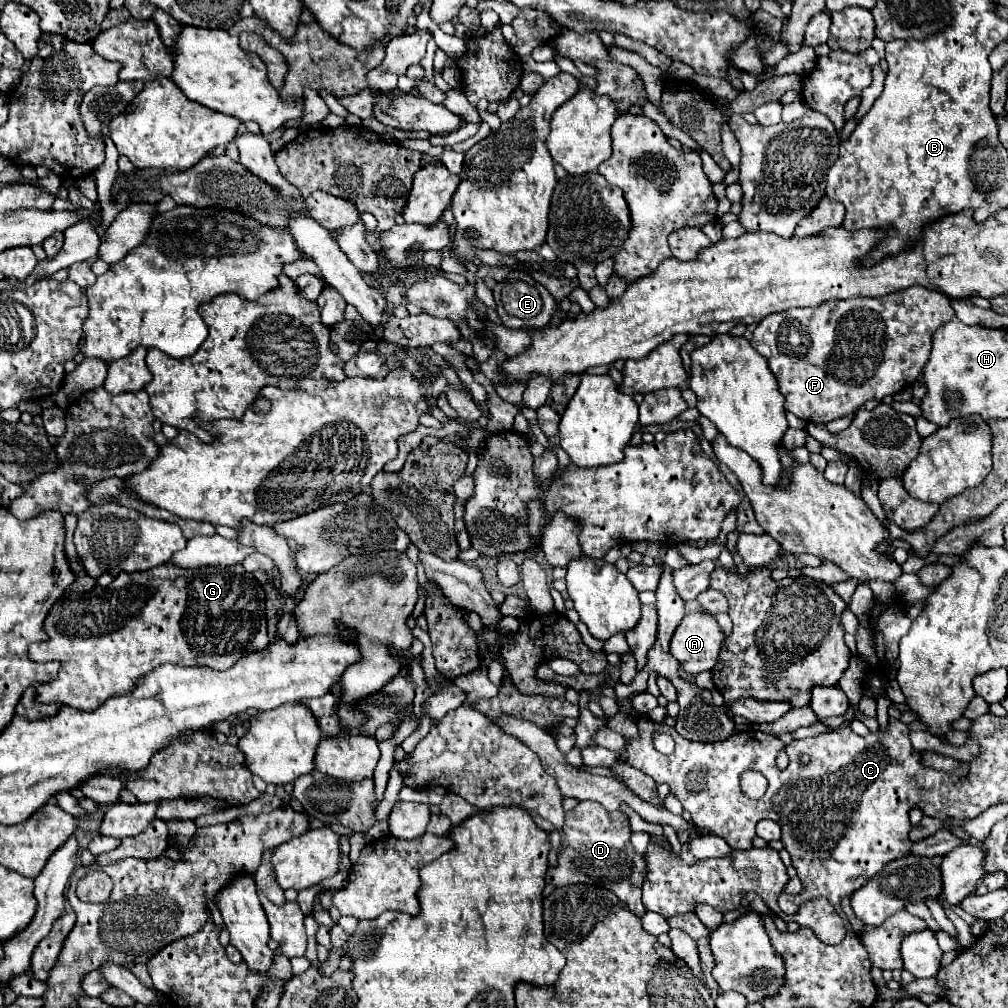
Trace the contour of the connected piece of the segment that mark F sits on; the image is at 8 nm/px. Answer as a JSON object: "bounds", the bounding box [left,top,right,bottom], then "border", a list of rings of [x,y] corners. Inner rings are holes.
{"bounds":[752,288,954,424],"border":[[[906,288],[882,298],[828,300],[818,308],[792,308],[770,314],[756,326],[752,346],[768,360],[780,392],[786,398],[784,408],[804,422],[826,424],[854,412],[866,400],[882,400],[884,396],[892,396],[902,388],[912,386],[930,356],[934,330],[950,318],[954,318],[954,310],[942,292]]]}

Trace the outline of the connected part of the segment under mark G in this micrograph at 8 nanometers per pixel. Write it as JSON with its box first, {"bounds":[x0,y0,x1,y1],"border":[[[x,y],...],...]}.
{"bounds":[28,564,270,710],"border":[[[162,564],[162,568],[150,568],[150,572],[122,572],[106,588],[96,586],[86,594],[64,594],[50,608],[44,620],[44,632],[48,640],[32,644],[28,656],[34,662],[58,660],[62,668],[56,680],[36,688],[34,700],[38,704],[60,704],[76,710],[96,710],[108,696],[130,690],[140,676],[160,664],[172,662],[226,670],[240,656],[262,650],[270,642],[266,634],[264,590],[242,564],[220,568],[204,566],[196,570]]]}

